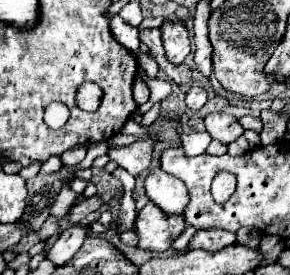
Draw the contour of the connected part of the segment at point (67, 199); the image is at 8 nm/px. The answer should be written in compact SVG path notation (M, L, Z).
M68 180L62 187L62 190L56 196L56 200L50 208L50 215L55 217L57 221L60 221L67 214L76 199L77 194L70 190L70 182Z

